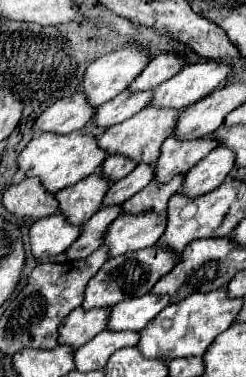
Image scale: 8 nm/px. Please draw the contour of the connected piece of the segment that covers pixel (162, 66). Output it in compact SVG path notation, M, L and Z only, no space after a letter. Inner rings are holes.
M162 52L150 60L150 64L144 68L144 72L140 72L136 76L136 80L128 86L128 90L130 92L152 90L154 86L162 84L164 80L168 80L170 76L180 72L182 66L184 66L184 58L180 58L178 54L172 54L172 52Z

